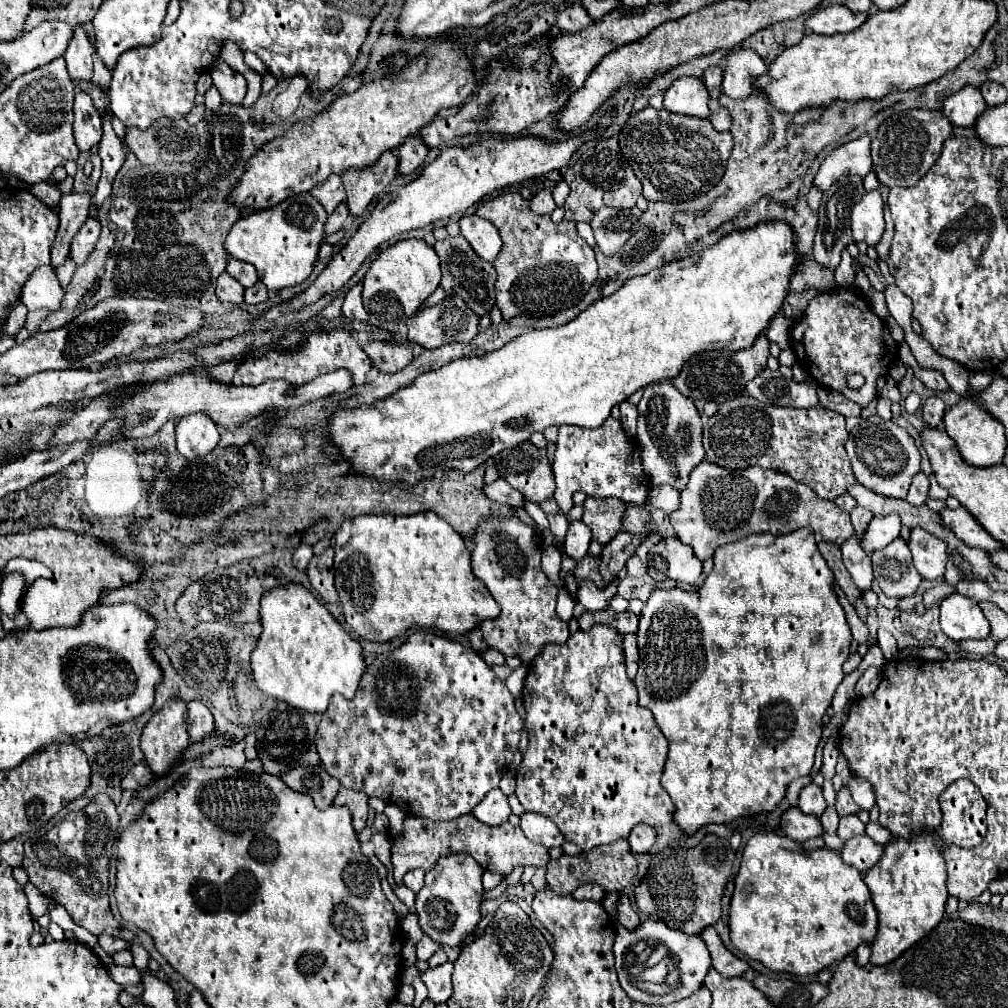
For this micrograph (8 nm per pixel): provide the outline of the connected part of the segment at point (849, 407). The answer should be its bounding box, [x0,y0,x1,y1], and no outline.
[817,387,861,417]

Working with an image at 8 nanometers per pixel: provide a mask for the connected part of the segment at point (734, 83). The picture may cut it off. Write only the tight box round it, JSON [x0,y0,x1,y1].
[723,49,767,99]

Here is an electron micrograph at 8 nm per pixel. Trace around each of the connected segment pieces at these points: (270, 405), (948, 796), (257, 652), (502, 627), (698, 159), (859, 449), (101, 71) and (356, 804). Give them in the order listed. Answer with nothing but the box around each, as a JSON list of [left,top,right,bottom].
[[113,369,353,439],[865,779,985,965],[251,583,365,713],[469,517,569,665],[619,107,733,201],[845,415,921,499],[93,43,111,87],[335,787,367,833]]

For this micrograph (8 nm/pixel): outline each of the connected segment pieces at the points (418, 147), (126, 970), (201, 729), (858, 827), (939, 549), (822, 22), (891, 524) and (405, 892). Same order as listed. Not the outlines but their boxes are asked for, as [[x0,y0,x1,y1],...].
[[399,135,429,175],[109,965,141,985],[187,701,215,743],[837,815,865,841],[909,527,947,579],[805,5,871,35],[861,513,901,553],[395,885,415,913]]

